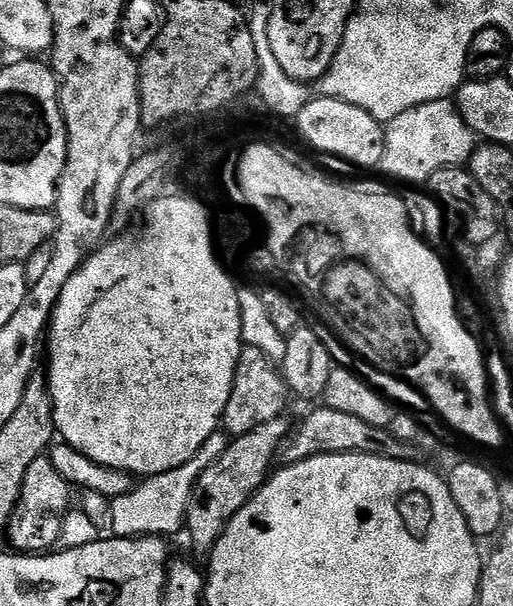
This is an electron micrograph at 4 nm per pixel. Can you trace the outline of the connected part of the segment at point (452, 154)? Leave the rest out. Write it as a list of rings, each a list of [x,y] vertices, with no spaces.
[[[447,98],[416,105],[401,112],[384,127],[384,152],[380,167],[407,182],[426,183],[430,174],[443,167],[466,165],[477,147],[476,135],[462,120],[456,105]]]

